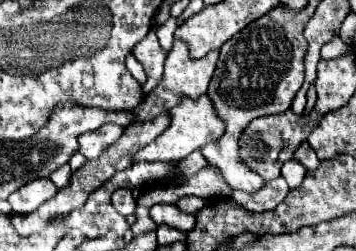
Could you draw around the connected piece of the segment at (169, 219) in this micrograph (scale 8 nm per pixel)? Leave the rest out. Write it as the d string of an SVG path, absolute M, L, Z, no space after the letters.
M174 204L154 205L150 208L149 214L157 226L166 225L183 233L192 230L196 223L194 215L180 212Z

